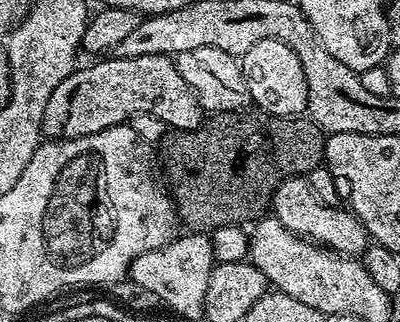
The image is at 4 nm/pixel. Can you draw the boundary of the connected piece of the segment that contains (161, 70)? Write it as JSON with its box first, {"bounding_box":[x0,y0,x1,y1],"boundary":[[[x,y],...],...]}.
{"bounding_box":[41,54,207,140],"boundary":[[[143,54],[139,58],[127,58],[117,56],[113,60],[101,58],[98,64],[89,64],[78,67],[59,86],[55,86],[55,94],[47,101],[47,110],[43,110],[43,122],[41,123],[42,133],[49,140],[74,140],[83,138],[87,134],[99,134],[99,130],[107,130],[116,124],[123,124],[132,121],[135,114],[146,112],[155,114],[170,129],[182,128],[191,130],[201,125],[206,119],[207,113],[202,108],[199,98],[183,82],[183,74],[179,74],[174,57],[160,56],[159,54]]]}

